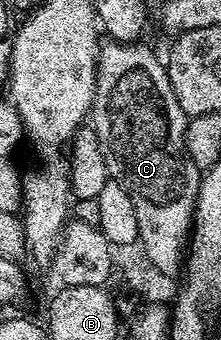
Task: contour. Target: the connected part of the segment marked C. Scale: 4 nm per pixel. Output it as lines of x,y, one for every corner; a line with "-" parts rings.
108,40
101,45
100,57
96,59
96,98
92,102
90,111
90,126
95,130
98,136
98,144
102,144
102,156
104,163
108,169
108,176
111,181
120,182
122,188
126,188
126,192
130,196
130,200
134,200
134,208
138,216
138,232
140,233
139,245
142,247
145,259
155,269
161,270
171,276
181,273
182,267
186,262
186,247
190,241
192,233
192,224
196,213
196,197
200,191
200,180
202,171
190,159
188,152
184,148
184,137
186,136
186,128
189,124
189,117
182,112
182,108
178,105
178,96
174,96
174,88
170,84
170,76
168,75
168,67
160,58
145,44
125,44

